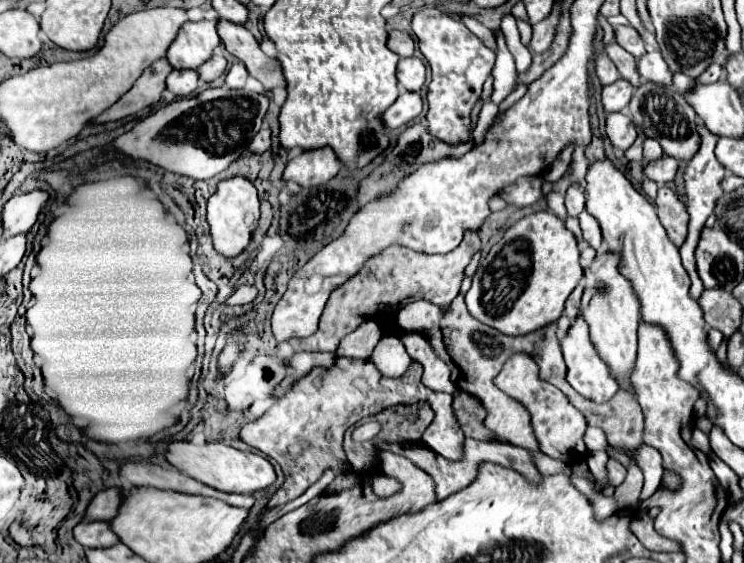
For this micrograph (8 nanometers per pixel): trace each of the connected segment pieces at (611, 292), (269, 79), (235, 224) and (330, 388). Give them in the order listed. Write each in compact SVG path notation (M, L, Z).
M609 250L597 252L591 266L585 268L587 282L581 298L581 312L589 324L591 342L599 350L601 358L609 364L611 376L619 382L619 386L631 388L627 376L631 376L637 358L637 326L641 320L641 304L637 302L629 280L619 272L619 262L621 258L617 258Z
M221 20L217 30L219 30L219 36L221 36L225 48L247 66L249 74L253 78L257 78L265 90L285 86L285 76L283 76L281 64L263 54L263 50L259 48L259 42L245 26Z
M231 176L227 180L221 180L217 184L215 194L211 194L207 202L207 222L211 226L215 250L227 258L235 258L237 254L241 254L251 242L251 234L257 226L257 220L259 220L259 196L253 182L247 176Z
M335 358L331 368L317 368L297 380L291 388L287 388L279 400L255 422L249 422L241 428L241 440L261 450L263 454L273 456L275 460L291 460L291 466L283 466L285 482L273 492L265 510L283 506L295 498L299 498L311 484L315 484L327 468L335 472L343 472L347 458L343 450L343 434L349 426L367 418L369 414L377 414L389 404L409 404L417 400L425 400L431 404L435 417L422 436L422 443L436 454L448 460L461 458L461 446L465 442L465 434L461 432L453 410L451 396L429 390L421 382L421 364L411 362L409 370L403 378L385 378L369 358Z

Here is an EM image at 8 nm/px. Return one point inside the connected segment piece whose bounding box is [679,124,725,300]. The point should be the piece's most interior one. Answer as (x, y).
(703, 176)

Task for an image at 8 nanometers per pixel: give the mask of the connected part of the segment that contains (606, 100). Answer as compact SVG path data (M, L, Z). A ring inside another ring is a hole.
M619 78L617 82L605 86L603 92L601 92L601 100L603 100L605 110L607 112L621 112L621 110L625 110L629 106L631 98L633 98L633 90L635 88L623 78Z

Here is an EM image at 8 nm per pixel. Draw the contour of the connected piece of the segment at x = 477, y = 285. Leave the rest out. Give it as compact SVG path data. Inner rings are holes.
M535 212L509 226L503 238L489 250L485 260L481 260L477 272L473 274L471 288L465 294L465 306L477 320L485 322L487 326L507 336L523 336L531 330L557 322L567 296L573 292L581 276L583 268L579 264L579 248L573 232L569 232L565 228L565 222L555 214Z

